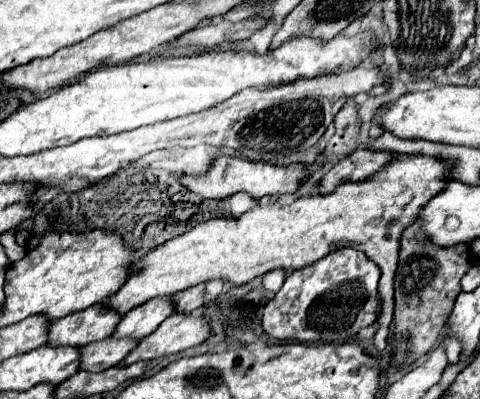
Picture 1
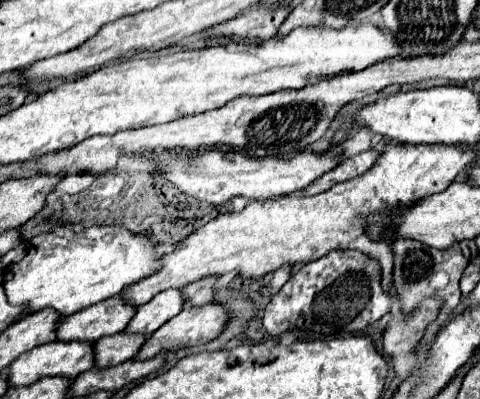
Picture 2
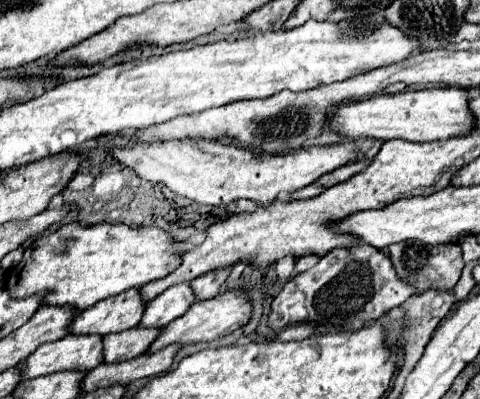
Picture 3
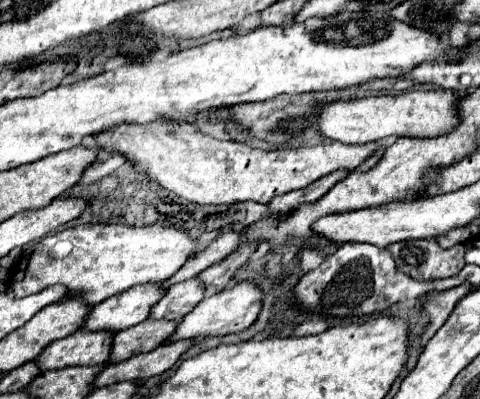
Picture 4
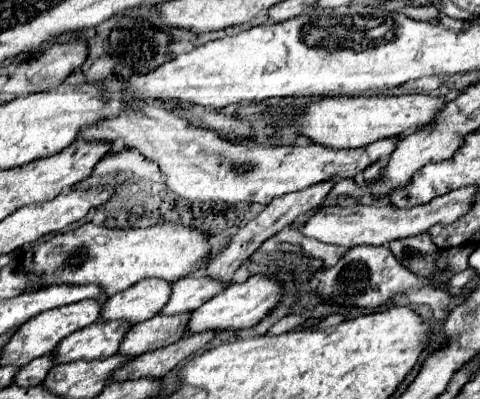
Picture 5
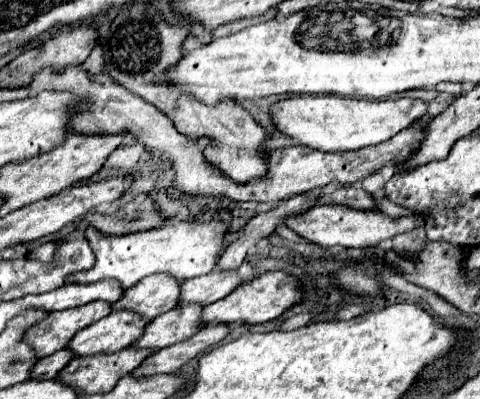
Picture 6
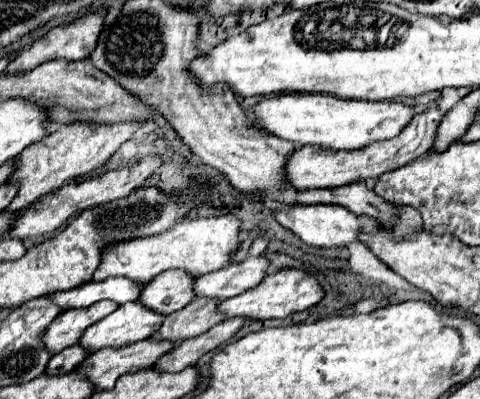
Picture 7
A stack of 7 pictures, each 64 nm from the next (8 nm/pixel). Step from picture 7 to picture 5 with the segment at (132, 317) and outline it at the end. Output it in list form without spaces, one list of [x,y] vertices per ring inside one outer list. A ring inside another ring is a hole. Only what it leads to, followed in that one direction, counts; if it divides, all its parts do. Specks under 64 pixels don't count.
[[[94,322],[78,332],[72,332],[58,348],[54,348],[54,364],[68,364],[76,360],[102,360],[118,352],[118,344],[132,324],[126,322]]]

